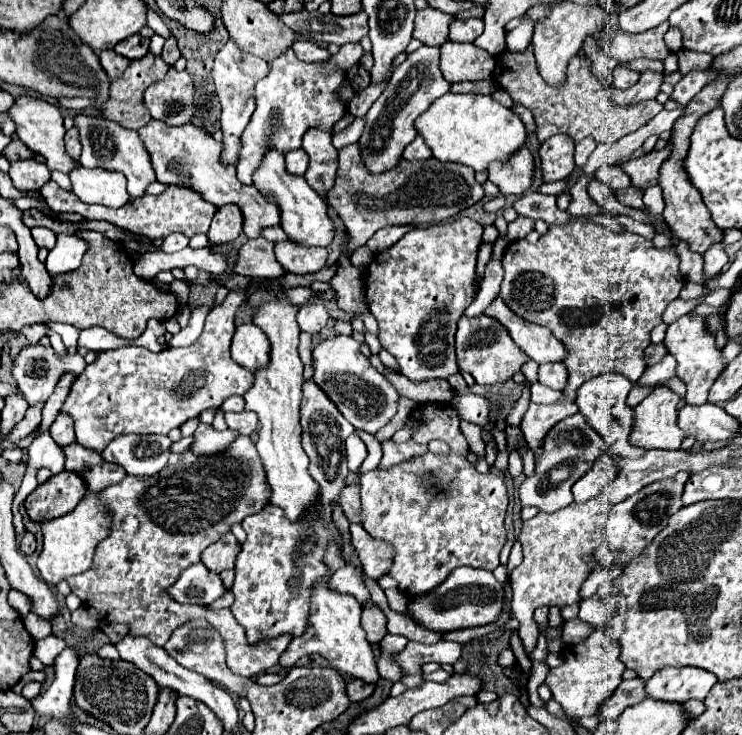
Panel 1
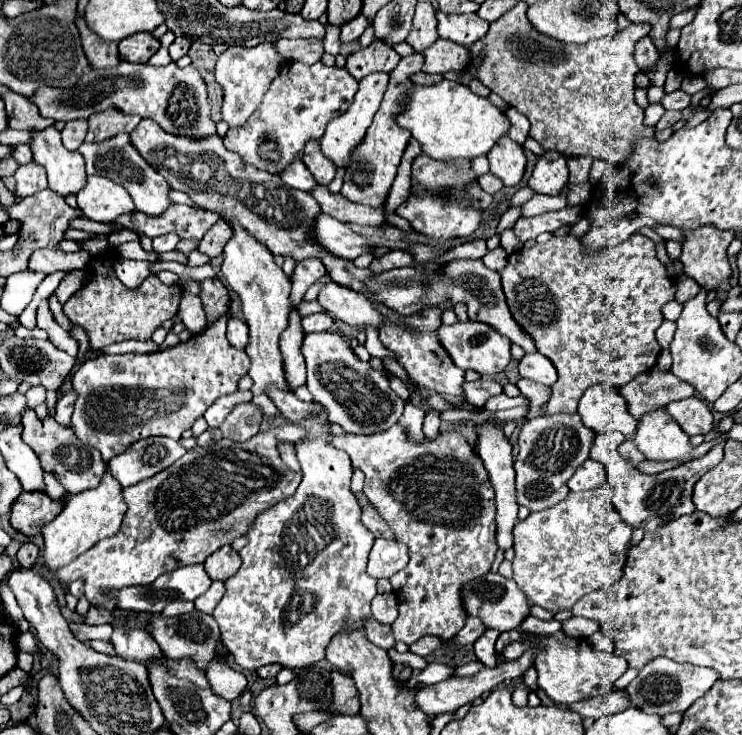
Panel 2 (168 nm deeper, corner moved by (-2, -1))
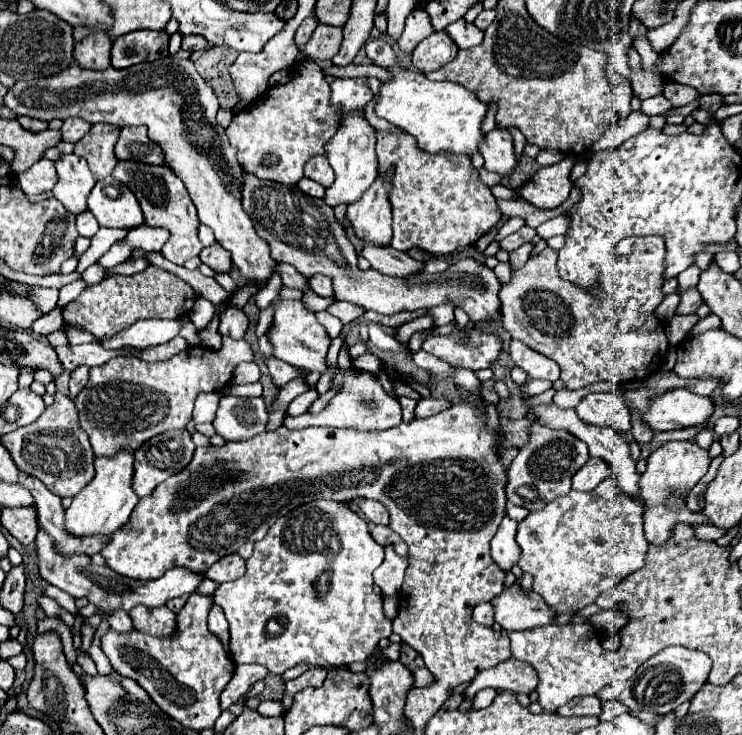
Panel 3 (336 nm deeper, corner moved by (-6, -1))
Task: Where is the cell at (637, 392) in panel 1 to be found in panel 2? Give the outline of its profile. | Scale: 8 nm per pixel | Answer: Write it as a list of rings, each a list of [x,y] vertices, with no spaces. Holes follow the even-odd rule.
[[[653,368],[651,372],[643,372],[629,384],[621,386],[619,392],[627,400],[629,412],[639,420],[653,408],[669,404],[671,400],[683,400],[695,390],[687,382],[679,380],[675,374]]]

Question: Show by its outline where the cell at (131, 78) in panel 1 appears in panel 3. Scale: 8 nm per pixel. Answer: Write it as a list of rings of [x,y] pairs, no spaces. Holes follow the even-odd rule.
[[[95,124],[87,136],[83,136],[75,144],[75,154],[85,158],[91,172],[95,174],[97,180],[103,180],[111,176],[117,158],[113,154],[113,146],[117,142],[119,128],[117,126],[105,126],[105,124]]]

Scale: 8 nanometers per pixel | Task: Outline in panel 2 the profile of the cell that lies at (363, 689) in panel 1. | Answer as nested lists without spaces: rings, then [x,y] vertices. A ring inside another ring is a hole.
[[[331,672],[331,686],[333,686],[333,702],[331,708],[327,710],[337,714],[357,714],[361,704],[359,704],[359,692],[351,676],[345,676],[341,672]]]

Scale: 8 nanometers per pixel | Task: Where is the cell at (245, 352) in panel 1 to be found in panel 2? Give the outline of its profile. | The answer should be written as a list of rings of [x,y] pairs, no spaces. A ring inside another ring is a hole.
[[[229,318],[229,326],[227,326],[227,340],[231,346],[245,350],[249,344],[249,332],[247,332],[247,324],[239,318]]]

